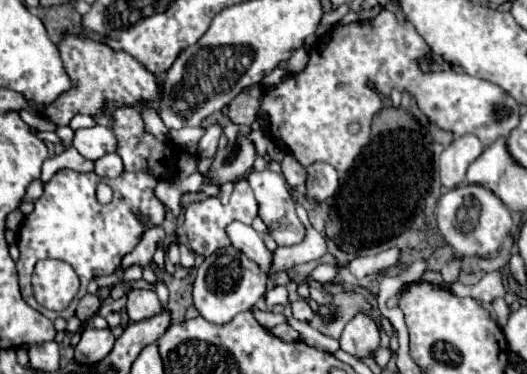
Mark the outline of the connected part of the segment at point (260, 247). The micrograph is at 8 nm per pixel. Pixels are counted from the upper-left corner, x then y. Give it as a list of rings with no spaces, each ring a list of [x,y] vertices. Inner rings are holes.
[[[234,221],[228,225],[228,237],[232,239],[232,245],[240,249],[250,261],[254,261],[262,273],[272,273],[272,251],[266,247],[264,239],[250,227],[240,221]]]

